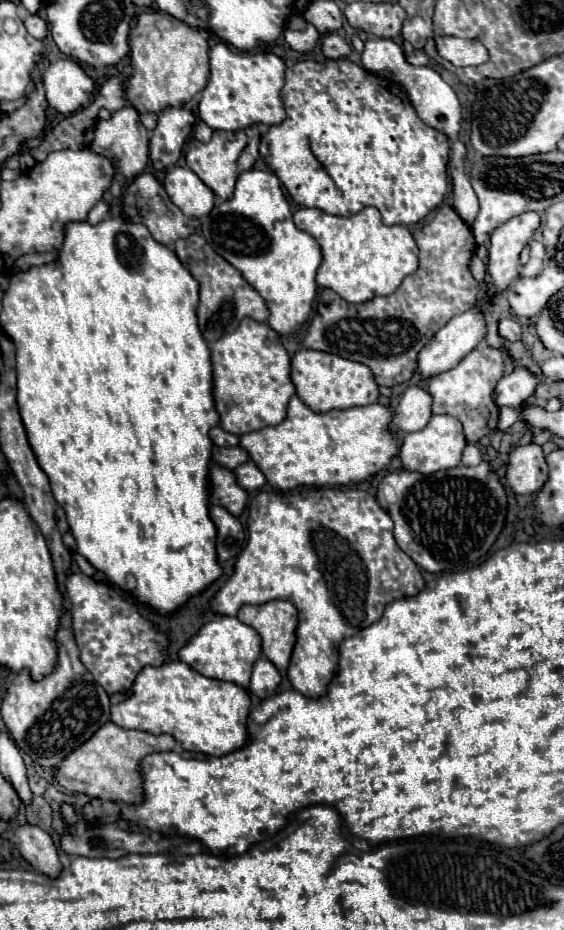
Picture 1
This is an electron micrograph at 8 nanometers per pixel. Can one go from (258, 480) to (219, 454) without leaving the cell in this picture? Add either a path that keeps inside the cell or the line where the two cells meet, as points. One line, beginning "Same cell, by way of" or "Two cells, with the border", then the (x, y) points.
Two cells, with the border (234, 471), (235, 468), (238, 468), (239, 466), (241, 466), (241, 464), (247, 463), (250, 459)

